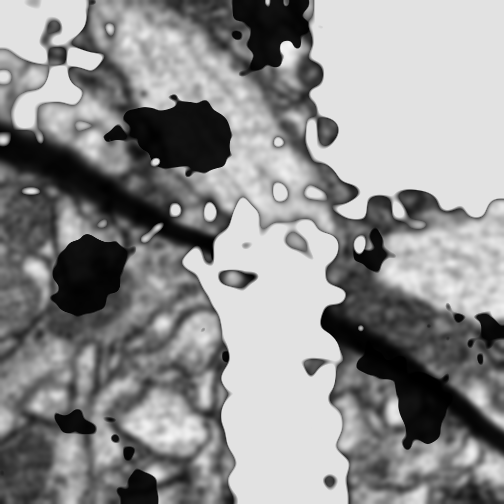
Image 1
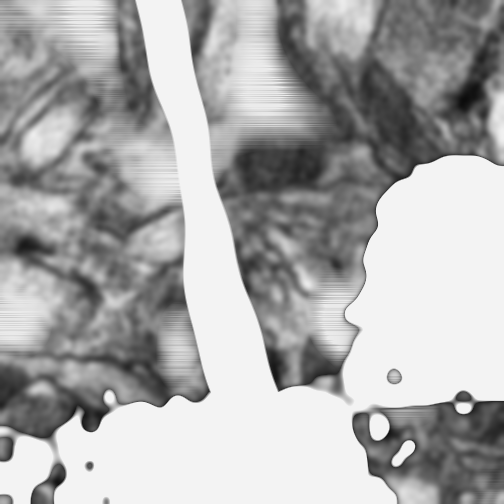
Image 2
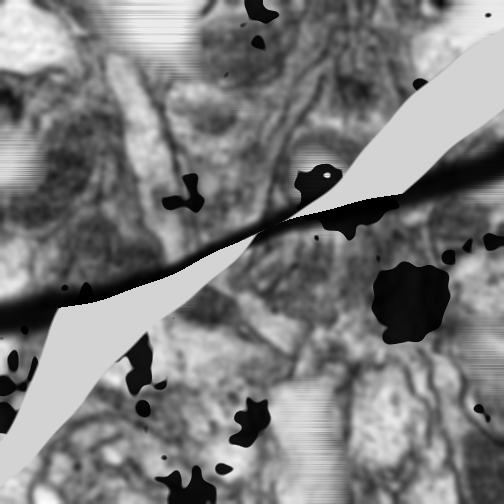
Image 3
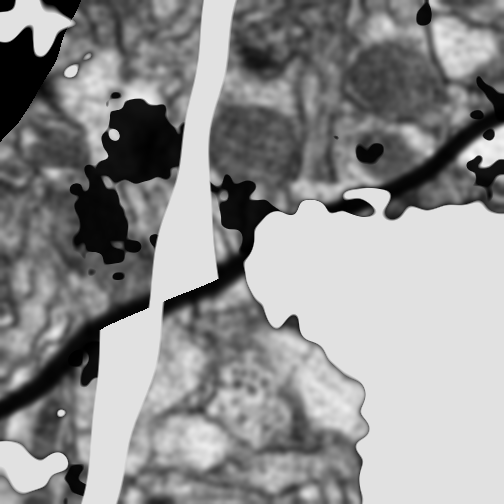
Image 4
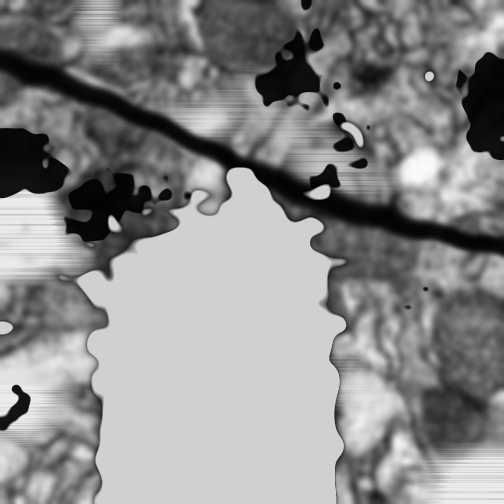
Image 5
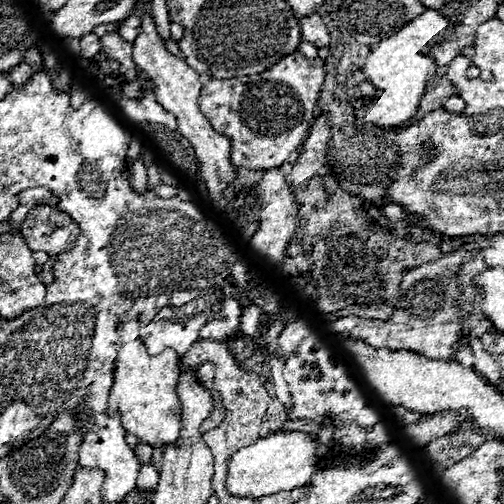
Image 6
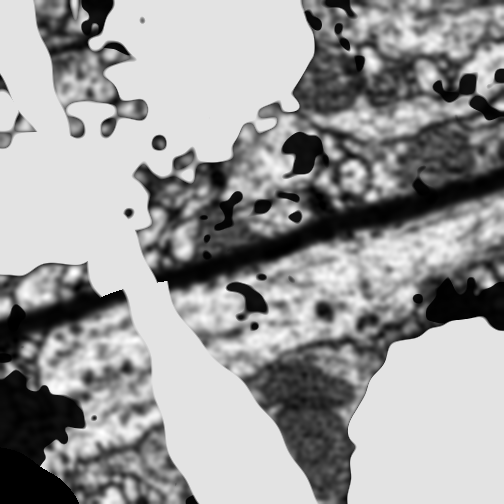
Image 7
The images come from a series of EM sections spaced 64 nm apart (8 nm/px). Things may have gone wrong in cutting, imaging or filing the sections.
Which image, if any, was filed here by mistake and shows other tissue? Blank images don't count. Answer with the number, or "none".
7

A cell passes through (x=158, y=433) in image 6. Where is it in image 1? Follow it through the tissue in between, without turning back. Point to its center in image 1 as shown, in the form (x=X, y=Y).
(x=164, y=418)

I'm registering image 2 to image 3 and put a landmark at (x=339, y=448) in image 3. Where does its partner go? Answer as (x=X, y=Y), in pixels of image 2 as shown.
(x=12, y=253)

